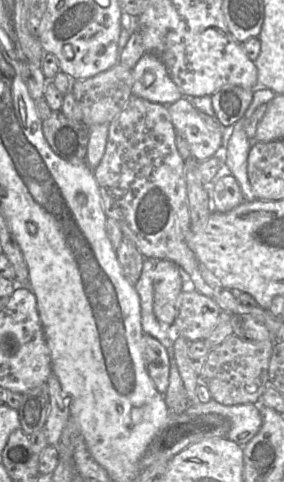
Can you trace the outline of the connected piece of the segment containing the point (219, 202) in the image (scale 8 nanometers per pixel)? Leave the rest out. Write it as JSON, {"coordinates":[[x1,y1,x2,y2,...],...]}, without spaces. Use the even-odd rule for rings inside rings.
{"coordinates":[[223,172,209,186,209,196,212,211,220,213,229,212,244,201,239,183,228,172]]}

